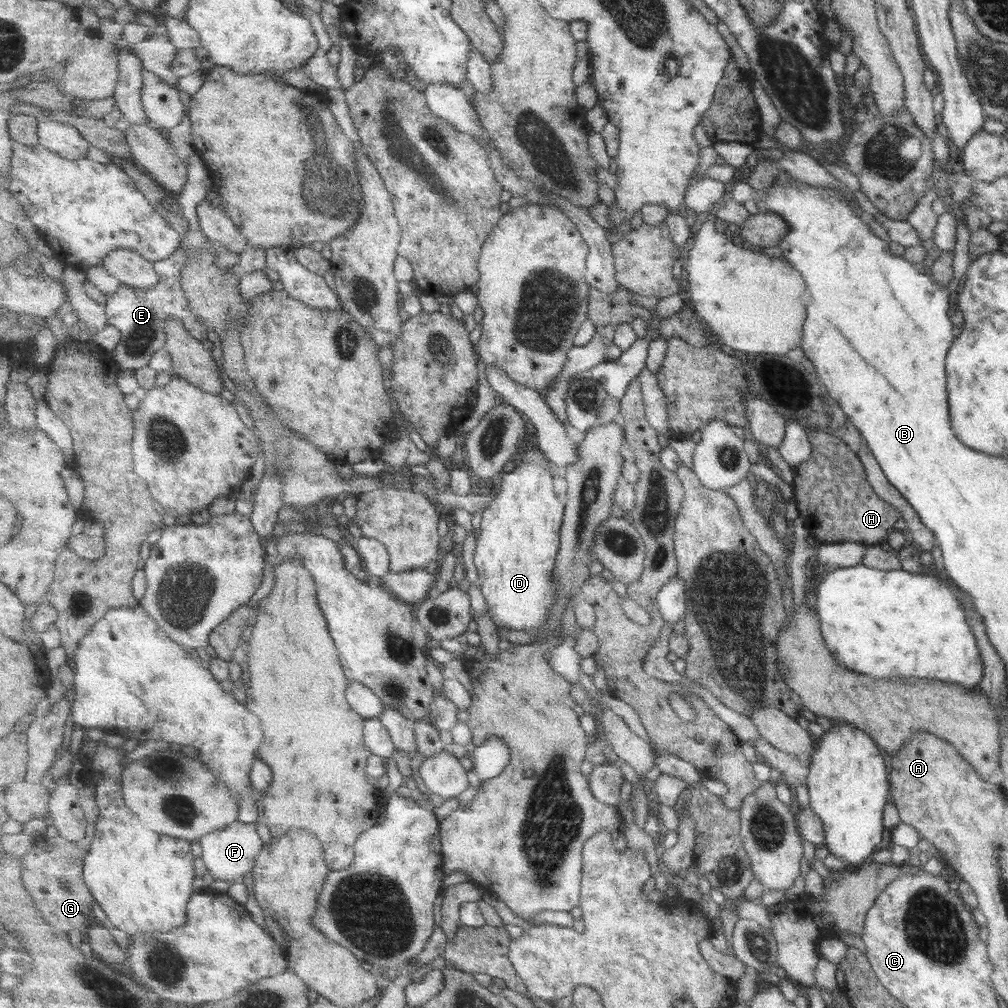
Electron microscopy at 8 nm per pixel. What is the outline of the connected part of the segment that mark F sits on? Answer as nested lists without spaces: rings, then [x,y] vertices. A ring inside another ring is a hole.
[[[240,820],[232,823],[225,830],[212,832],[204,836],[200,843],[203,846],[202,860],[207,870],[218,880],[225,880],[229,883],[238,883],[244,880],[244,876],[253,872],[256,867],[256,859],[264,851],[264,840],[258,834],[256,823],[242,822]]]

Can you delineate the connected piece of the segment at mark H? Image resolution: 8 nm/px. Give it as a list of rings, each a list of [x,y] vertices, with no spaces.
[[[822,429],[808,432],[812,445],[810,458],[793,468],[793,483],[788,491],[800,506],[801,518],[806,522],[808,534],[816,542],[854,542],[878,545],[886,540],[899,518],[899,511],[882,500],[868,482],[863,464],[857,454],[836,434]]]

